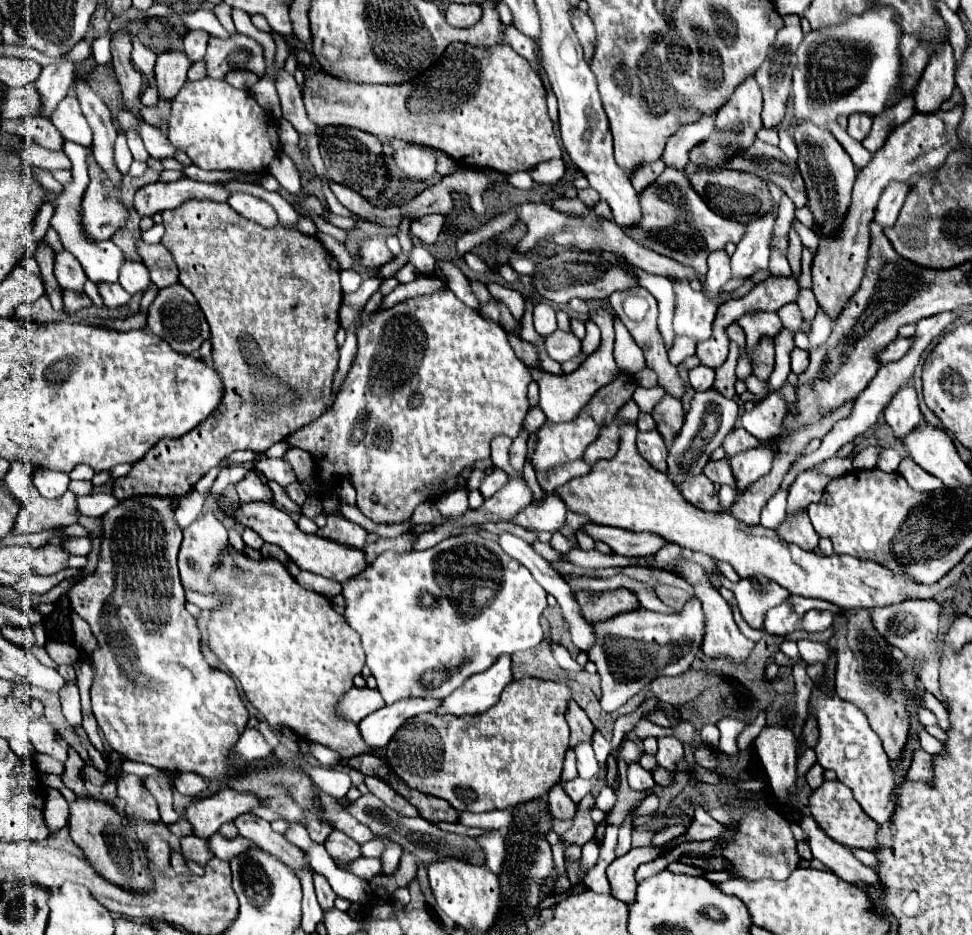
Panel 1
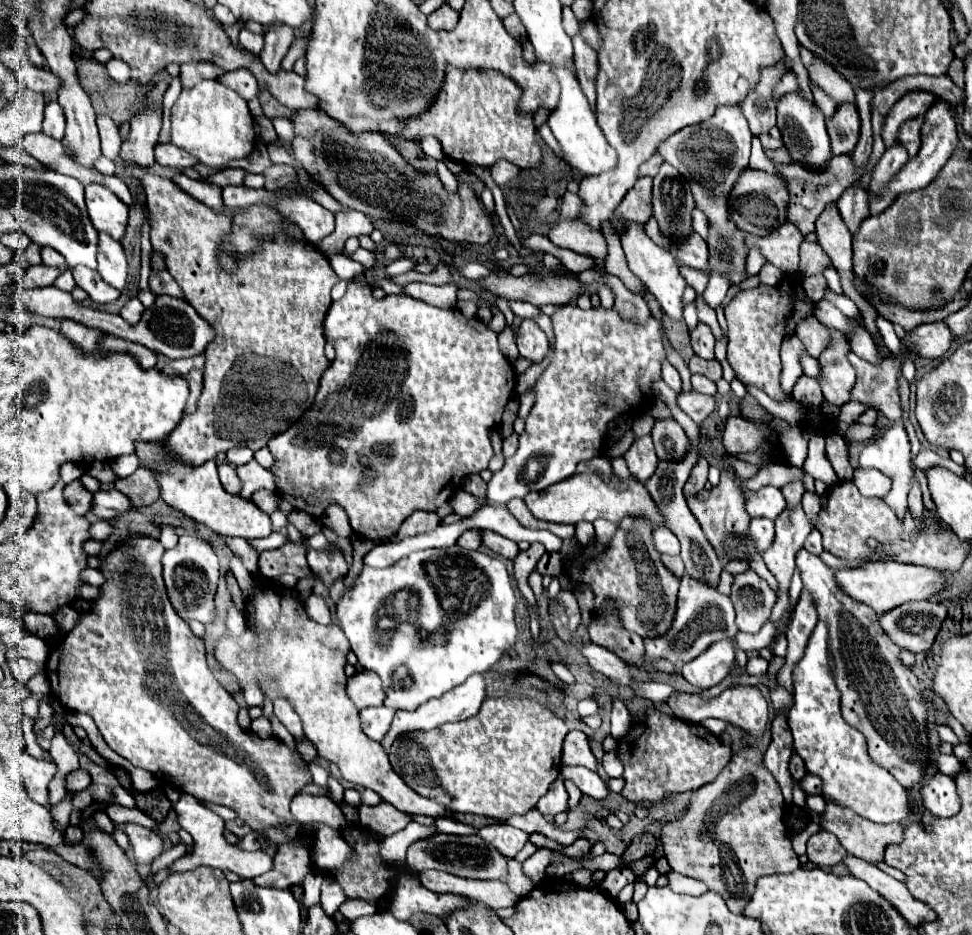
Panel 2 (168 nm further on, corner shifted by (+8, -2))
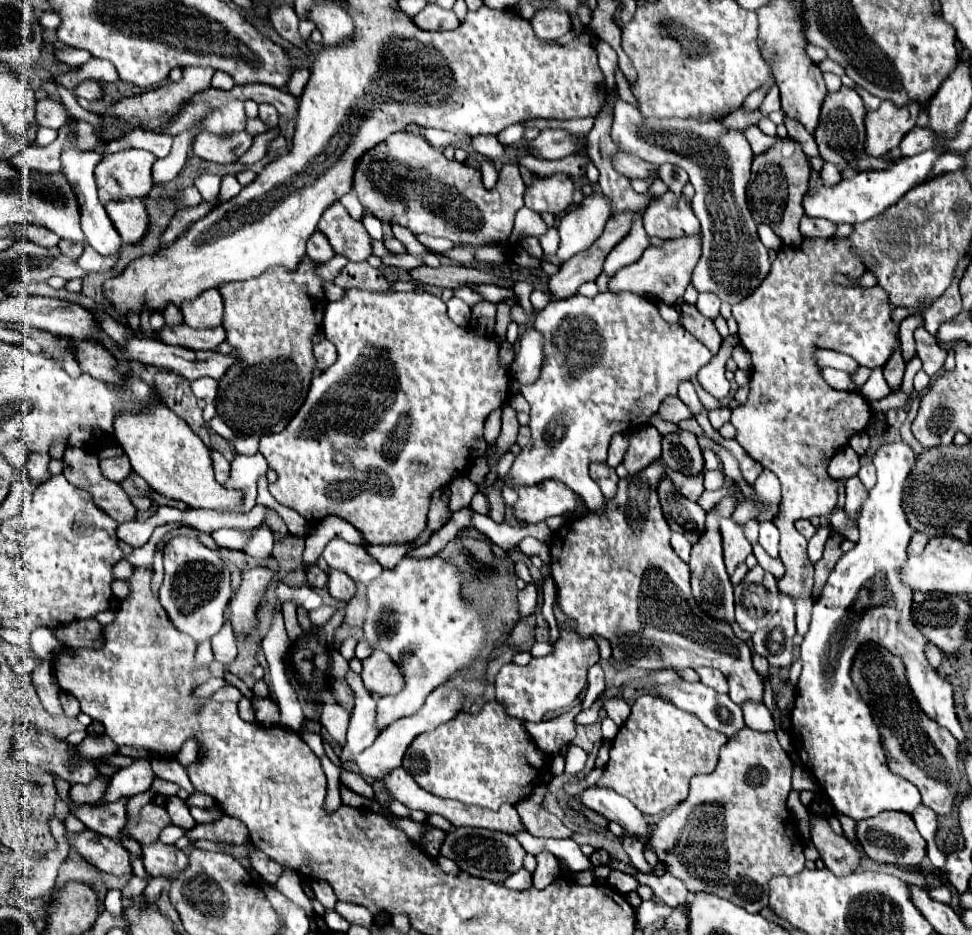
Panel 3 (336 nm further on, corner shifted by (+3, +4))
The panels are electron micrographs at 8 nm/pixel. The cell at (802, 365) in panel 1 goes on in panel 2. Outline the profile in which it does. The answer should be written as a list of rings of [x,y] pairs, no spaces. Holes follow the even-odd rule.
[[[805,374],[797,380],[792,390],[792,396],[795,401],[809,409],[818,408],[824,401],[817,381],[814,381]]]

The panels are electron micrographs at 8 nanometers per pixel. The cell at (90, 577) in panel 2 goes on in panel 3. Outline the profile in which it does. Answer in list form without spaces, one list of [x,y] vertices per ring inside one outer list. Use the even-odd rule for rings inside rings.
[[[122,559],[113,567],[112,573],[115,579],[127,580],[133,573],[133,565]]]

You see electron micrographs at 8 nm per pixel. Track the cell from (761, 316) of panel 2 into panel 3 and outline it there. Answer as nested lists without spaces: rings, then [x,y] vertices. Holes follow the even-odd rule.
[[[804,237],[800,247],[784,245],[778,251],[778,257],[772,261],[772,271],[762,281],[762,285],[742,303],[732,307],[732,315],[740,327],[740,341],[744,349],[752,355],[752,373],[750,373],[748,403],[734,409],[730,421],[738,429],[736,441],[746,449],[746,453],[762,467],[774,471],[782,483],[780,513],[774,519],[774,525],[780,531],[780,559],[786,567],[786,575],[778,581],[778,589],[780,593],[790,595],[796,603],[796,627],[800,635],[806,635],[810,625],[808,607],[814,603],[812,599],[814,565],[810,563],[806,553],[808,541],[794,529],[794,519],[814,515],[822,517],[836,507],[838,483],[828,475],[828,463],[840,447],[848,445],[854,433],[860,433],[868,427],[868,421],[872,417],[870,403],[864,401],[860,393],[838,391],[824,381],[820,373],[822,369],[814,359],[814,351],[830,349],[850,355],[864,367],[884,367],[892,351],[898,347],[898,325],[892,321],[888,293],[878,285],[860,287],[860,285],[840,285],[834,281],[836,273],[846,275],[850,281],[858,281],[864,271],[866,267],[858,259],[858,255],[852,253],[848,237],[830,237],[830,239]]]

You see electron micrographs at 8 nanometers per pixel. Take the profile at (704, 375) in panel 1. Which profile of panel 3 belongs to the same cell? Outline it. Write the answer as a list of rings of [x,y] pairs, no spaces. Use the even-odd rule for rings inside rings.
[[[728,335],[724,341],[728,341],[728,345],[722,345],[720,351],[710,359],[710,363],[706,363],[698,371],[698,383],[702,385],[704,391],[708,391],[716,399],[724,399],[728,395],[728,391],[730,391],[730,383],[724,377],[724,367],[726,367],[726,361],[732,355],[732,349],[736,345],[740,345],[738,335]]]

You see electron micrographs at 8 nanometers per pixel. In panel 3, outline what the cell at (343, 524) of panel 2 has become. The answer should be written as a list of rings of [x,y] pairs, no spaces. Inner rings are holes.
[[[324,517],[322,521],[318,521],[312,531],[308,533],[306,537],[306,549],[304,549],[304,555],[302,555],[302,569],[306,571],[308,567],[316,565],[322,549],[332,541],[332,539],[342,539],[346,543],[352,543],[352,545],[362,545],[362,533],[352,527],[348,521],[340,519],[340,517]]]

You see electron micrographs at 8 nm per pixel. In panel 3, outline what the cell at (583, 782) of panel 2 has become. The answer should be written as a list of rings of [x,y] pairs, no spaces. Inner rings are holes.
[[[590,787],[582,793],[582,801],[592,807],[598,809],[606,819],[616,821],[618,825],[622,825],[622,829],[632,835],[632,837],[646,837],[650,831],[648,821],[644,819],[644,813],[638,811],[626,797],[610,791],[608,787]]]

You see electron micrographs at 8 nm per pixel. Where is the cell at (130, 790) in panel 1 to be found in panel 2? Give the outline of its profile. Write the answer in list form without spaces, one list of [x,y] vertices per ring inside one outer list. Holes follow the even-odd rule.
[[[125,823],[125,833],[129,835],[129,841],[135,849],[137,863],[151,863],[163,851],[161,837],[143,825]]]

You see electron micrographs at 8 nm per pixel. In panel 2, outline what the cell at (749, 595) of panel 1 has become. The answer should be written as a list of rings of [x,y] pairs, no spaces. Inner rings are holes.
[[[753,569],[735,575],[731,587],[731,601],[737,611],[737,627],[745,633],[757,633],[769,619],[773,605],[777,603],[775,591]]]

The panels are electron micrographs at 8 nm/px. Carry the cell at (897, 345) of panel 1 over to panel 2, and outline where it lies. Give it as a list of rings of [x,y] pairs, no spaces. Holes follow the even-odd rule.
[[[945,321],[919,325],[905,335],[905,341],[911,343],[911,351],[919,359],[941,357],[949,349],[951,339],[953,339],[953,335],[949,333]]]

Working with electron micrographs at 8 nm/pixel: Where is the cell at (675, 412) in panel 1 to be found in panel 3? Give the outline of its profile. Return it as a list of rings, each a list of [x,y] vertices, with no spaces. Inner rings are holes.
[[[682,429],[662,439],[662,461],[672,471],[684,475],[700,475],[704,471],[702,451],[696,435]]]

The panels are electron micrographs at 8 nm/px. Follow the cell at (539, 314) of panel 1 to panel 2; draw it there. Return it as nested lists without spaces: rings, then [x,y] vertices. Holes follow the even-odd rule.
[[[523,319],[517,329],[517,347],[523,357],[531,359],[533,363],[539,363],[547,355],[547,335],[533,319]]]

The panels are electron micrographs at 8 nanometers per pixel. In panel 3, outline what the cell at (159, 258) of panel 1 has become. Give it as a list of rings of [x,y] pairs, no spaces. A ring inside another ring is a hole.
[[[218,289],[204,291],[198,299],[182,307],[182,315],[184,315],[184,323],[192,329],[220,327],[224,315],[222,295],[218,293]]]

